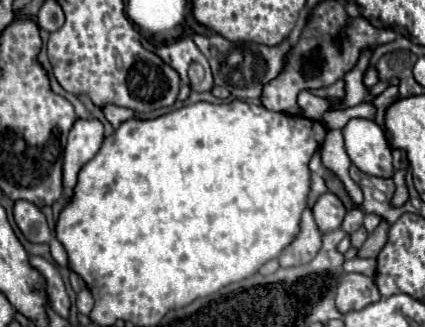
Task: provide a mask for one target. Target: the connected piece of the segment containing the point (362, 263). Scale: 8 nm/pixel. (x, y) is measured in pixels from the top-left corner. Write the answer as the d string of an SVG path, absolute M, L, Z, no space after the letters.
M352 258L344 262L344 272L358 272L364 276L374 276L376 272L376 260L370 258Z

